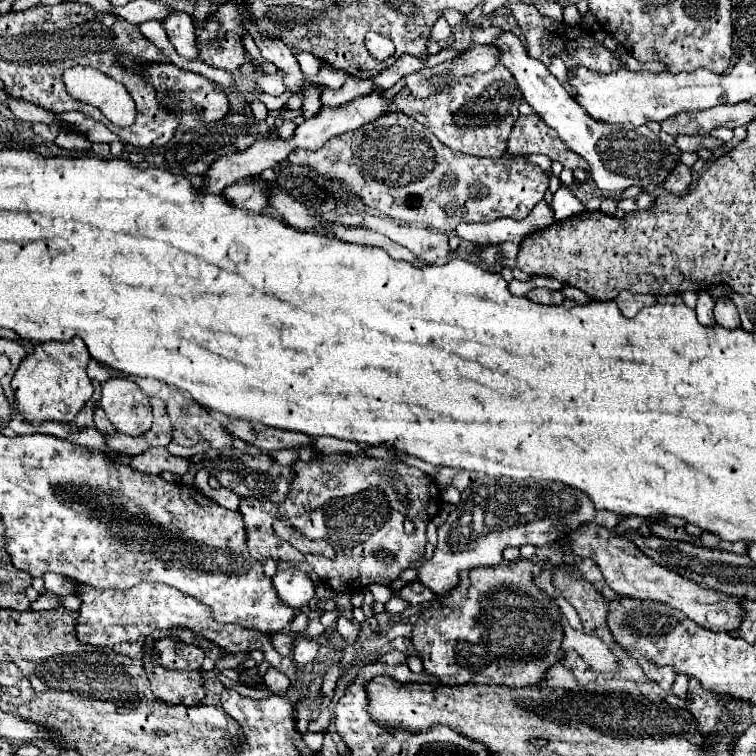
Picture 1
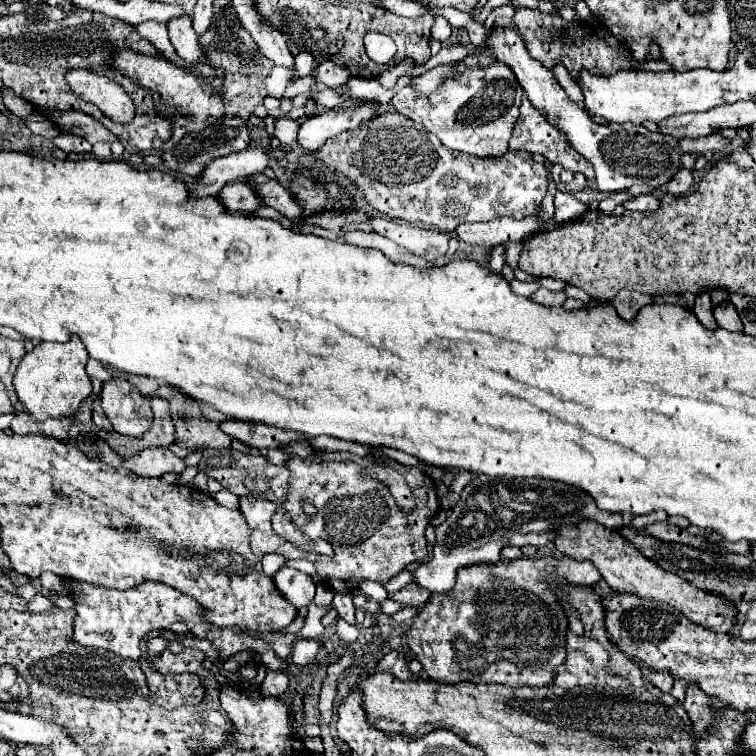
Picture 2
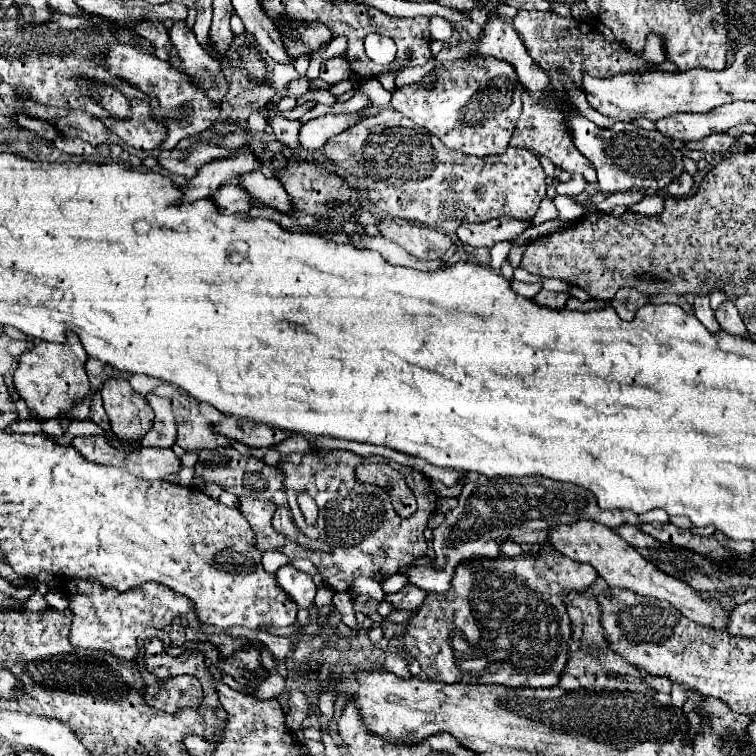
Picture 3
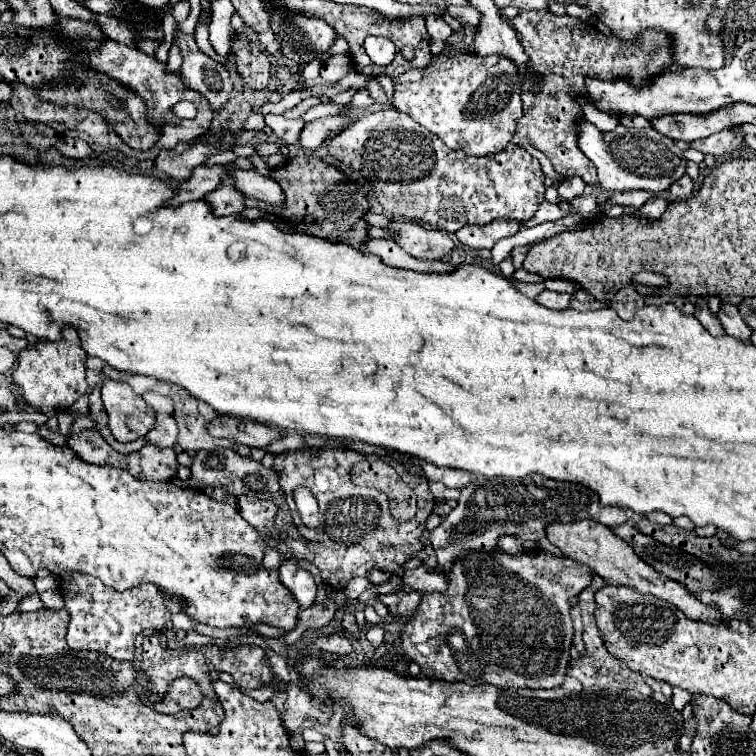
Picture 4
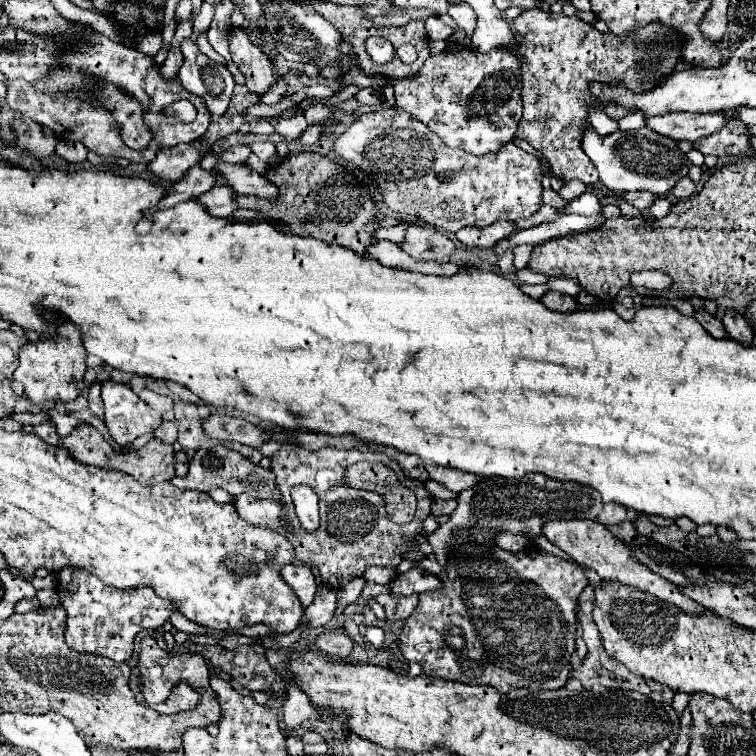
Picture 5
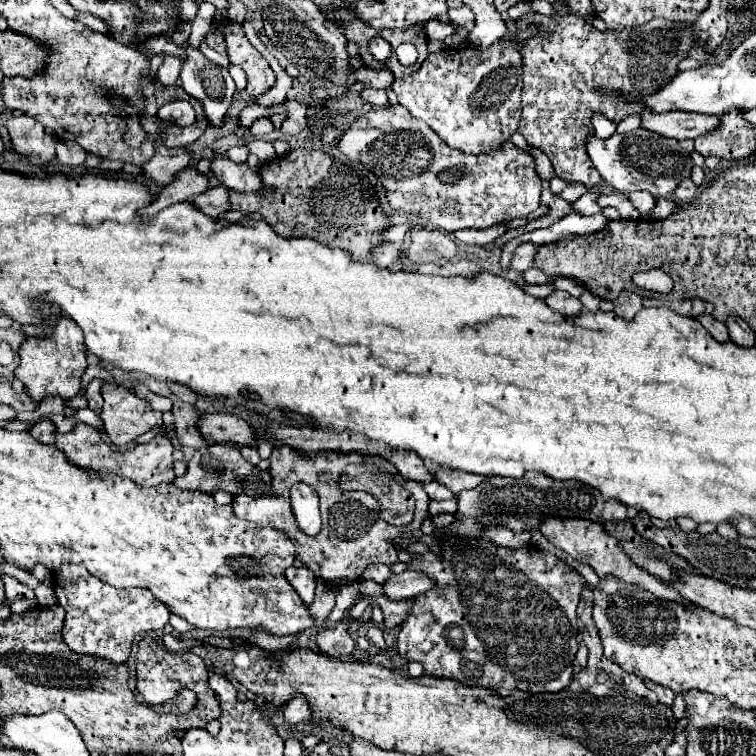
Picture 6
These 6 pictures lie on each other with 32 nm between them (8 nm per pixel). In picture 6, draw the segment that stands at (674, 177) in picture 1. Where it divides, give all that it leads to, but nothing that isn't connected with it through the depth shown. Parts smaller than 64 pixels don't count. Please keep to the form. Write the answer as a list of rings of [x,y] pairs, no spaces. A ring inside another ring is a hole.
[[[688,178],[688,180],[682,180],[680,184],[678,184],[678,188],[674,190],[674,196],[680,200],[680,202],[690,202],[692,198],[694,198],[694,194],[696,194],[696,184]]]

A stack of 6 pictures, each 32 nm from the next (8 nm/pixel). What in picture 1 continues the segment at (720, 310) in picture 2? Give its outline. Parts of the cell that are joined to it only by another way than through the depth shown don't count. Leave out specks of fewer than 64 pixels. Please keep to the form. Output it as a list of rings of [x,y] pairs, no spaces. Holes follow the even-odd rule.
[[[718,298],[716,300],[714,316],[716,316],[716,322],[720,326],[724,326],[724,328],[738,328],[740,326],[738,310],[736,310],[736,306],[734,306],[734,302],[730,298]]]

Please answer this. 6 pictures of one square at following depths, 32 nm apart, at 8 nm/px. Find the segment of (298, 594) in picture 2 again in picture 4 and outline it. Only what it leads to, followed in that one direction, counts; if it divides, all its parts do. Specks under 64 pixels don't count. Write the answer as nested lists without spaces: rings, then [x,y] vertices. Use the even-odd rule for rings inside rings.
[[[292,560],[278,568],[280,582],[290,590],[300,608],[310,608],[316,600],[316,584],[310,572],[298,568]]]

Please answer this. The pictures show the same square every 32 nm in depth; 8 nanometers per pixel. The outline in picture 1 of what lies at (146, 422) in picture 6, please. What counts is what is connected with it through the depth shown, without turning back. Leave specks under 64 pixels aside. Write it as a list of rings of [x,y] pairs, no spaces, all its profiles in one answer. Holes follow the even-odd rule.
[[[110,378],[102,382],[100,406],[122,434],[140,436],[152,424],[150,398],[132,380]]]

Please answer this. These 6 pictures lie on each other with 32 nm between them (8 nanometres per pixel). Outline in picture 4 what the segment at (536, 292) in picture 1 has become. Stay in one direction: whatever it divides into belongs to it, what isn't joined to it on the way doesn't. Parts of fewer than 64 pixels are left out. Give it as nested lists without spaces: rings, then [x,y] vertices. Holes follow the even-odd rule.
[[[544,290],[536,298],[536,302],[538,304],[544,304],[546,308],[552,308],[552,310],[566,310],[568,308],[568,302],[570,302],[570,294],[558,294],[558,292]]]

